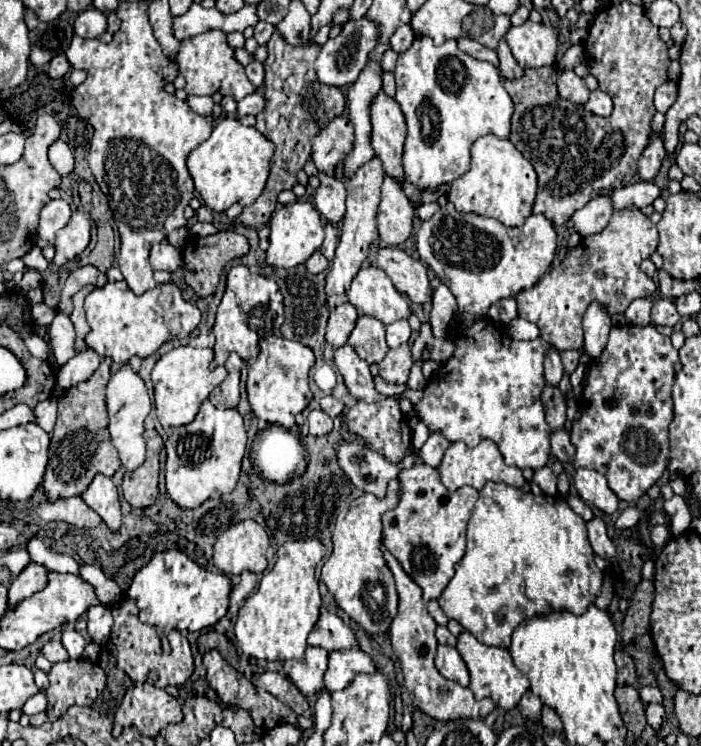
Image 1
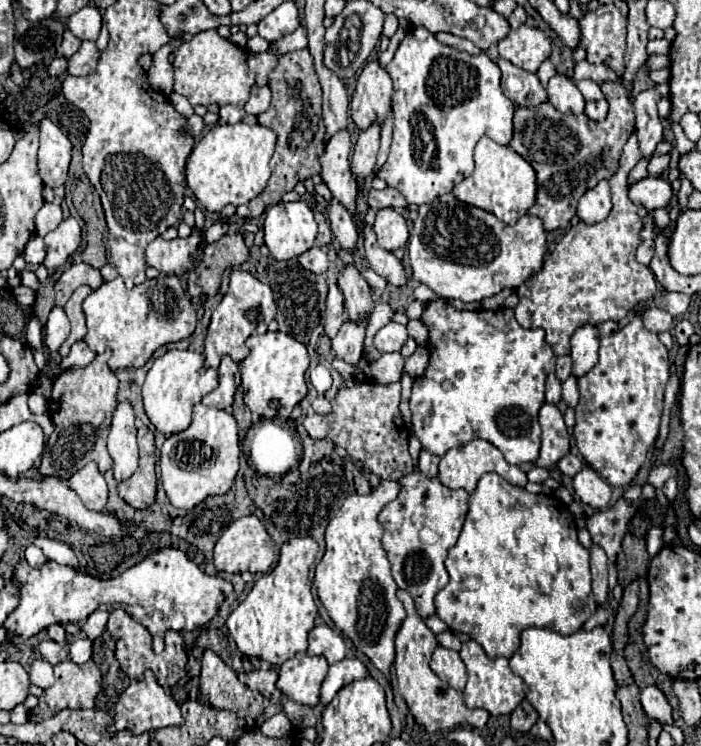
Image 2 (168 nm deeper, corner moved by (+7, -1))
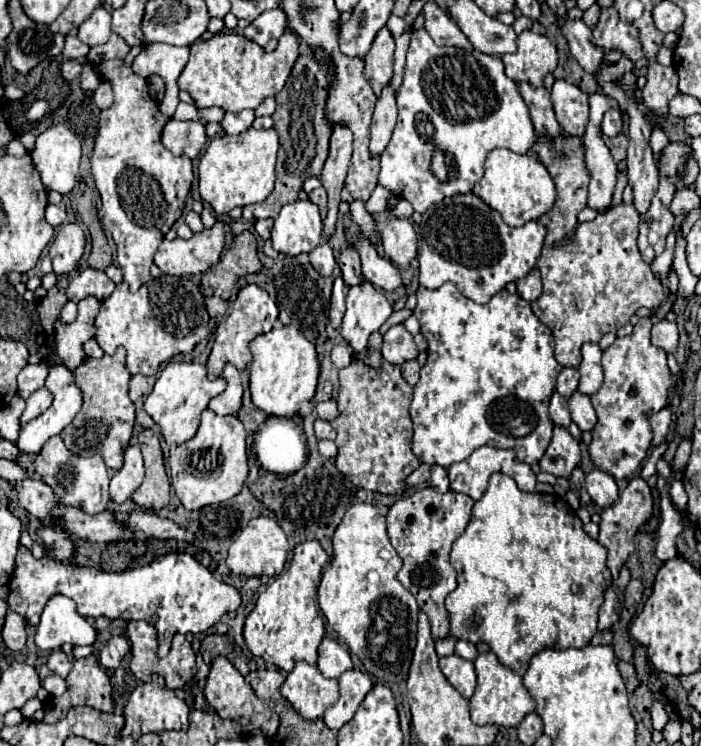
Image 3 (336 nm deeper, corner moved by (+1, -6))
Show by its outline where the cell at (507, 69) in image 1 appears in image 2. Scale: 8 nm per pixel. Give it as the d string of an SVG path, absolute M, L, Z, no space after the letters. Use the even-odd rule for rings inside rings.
M501 56L497 58L497 66L501 68L501 88L505 96L511 98L515 104L535 106L547 100L547 92L535 74L513 66L509 60Z

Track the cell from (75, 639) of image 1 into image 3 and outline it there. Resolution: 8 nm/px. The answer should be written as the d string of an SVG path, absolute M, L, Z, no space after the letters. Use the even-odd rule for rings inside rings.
M53 595L37 625L35 643L41 651L53 651L65 643L69 645L93 645L95 629L93 625L77 613L73 599L65 595Z

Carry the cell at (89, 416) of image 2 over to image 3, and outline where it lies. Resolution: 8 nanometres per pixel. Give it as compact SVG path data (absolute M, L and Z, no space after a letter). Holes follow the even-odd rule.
M119 347L115 355L103 355L101 359L87 357L77 369L75 377L79 389L83 391L83 407L77 417L61 431L61 439L67 447L79 455L101 453L109 469L123 467L123 449L133 435L135 405L129 399L129 379L131 373L125 367L125 349Z

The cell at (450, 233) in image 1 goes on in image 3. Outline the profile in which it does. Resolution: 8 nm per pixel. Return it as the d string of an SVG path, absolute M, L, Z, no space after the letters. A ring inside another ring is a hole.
M473 193L447 197L423 213L419 241L419 283L427 289L437 289L451 281L457 289L475 303L487 303L491 295L507 283L525 277L541 255L547 229L539 221L529 221L523 227L503 223L499 211L491 209Z

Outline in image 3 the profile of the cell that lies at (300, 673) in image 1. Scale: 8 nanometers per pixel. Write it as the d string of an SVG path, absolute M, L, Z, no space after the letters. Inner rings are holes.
M297 663L279 691L293 709L309 721L321 719L339 699L337 679L325 679L319 669L309 663Z

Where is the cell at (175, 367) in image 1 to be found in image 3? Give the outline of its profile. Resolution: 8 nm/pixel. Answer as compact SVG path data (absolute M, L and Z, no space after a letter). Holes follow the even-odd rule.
M171 361L155 381L153 391L145 399L145 411L151 415L151 419L161 427L161 433L169 445L181 445L189 441L199 427L199 417L203 409L207 409L207 403L217 397L225 389L225 379L209 379L207 369L199 363L175 363Z

